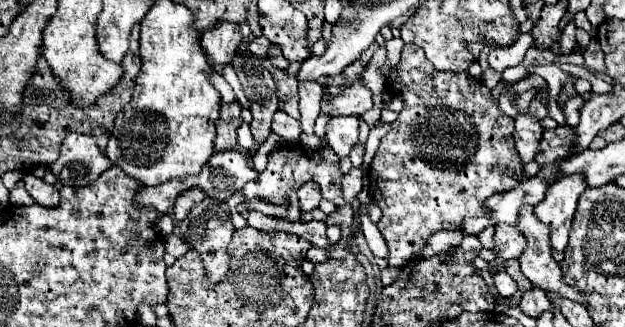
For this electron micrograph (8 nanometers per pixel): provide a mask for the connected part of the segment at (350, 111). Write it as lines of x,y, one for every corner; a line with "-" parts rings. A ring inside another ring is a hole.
361,74
340,96
324,94
322,98
322,110
330,116
362,116
372,106
372,92
364,86

